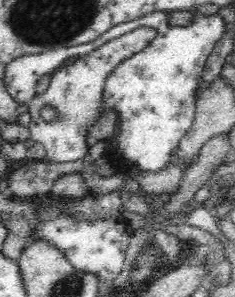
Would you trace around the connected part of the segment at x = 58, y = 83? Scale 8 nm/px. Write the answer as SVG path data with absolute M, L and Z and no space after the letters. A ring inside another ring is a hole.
M138 27L136 30L109 40L84 58L52 73L47 90L42 94L36 94L28 102L31 114L29 124L31 139L44 146L45 160L72 162L88 154L89 146L86 144L86 135L88 128L100 118L101 108L99 106L102 102L106 78L122 60L144 50L153 38L156 38L156 31L152 27ZM45 106L54 107L58 111L58 118L54 122L46 122L41 117L40 111Z

